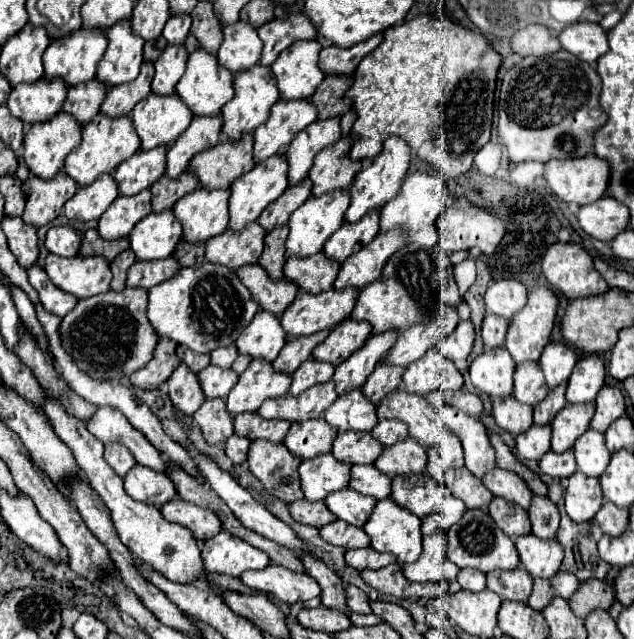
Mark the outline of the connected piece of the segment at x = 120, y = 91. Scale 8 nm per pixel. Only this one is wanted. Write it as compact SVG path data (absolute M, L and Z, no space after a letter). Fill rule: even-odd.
M143 62L143 68L139 76L127 84L111 86L105 94L105 100L101 104L101 112L107 116L121 116L129 114L131 108L143 100L143 96L149 94L153 80L153 62Z

